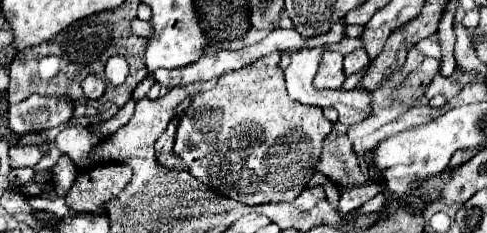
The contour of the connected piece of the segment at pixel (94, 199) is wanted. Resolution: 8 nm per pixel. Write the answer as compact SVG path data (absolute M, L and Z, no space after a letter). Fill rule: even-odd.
M107 163L79 173L71 191L65 195L69 209L79 213L105 213L109 199L115 199L119 191L131 179L131 167L121 163Z

